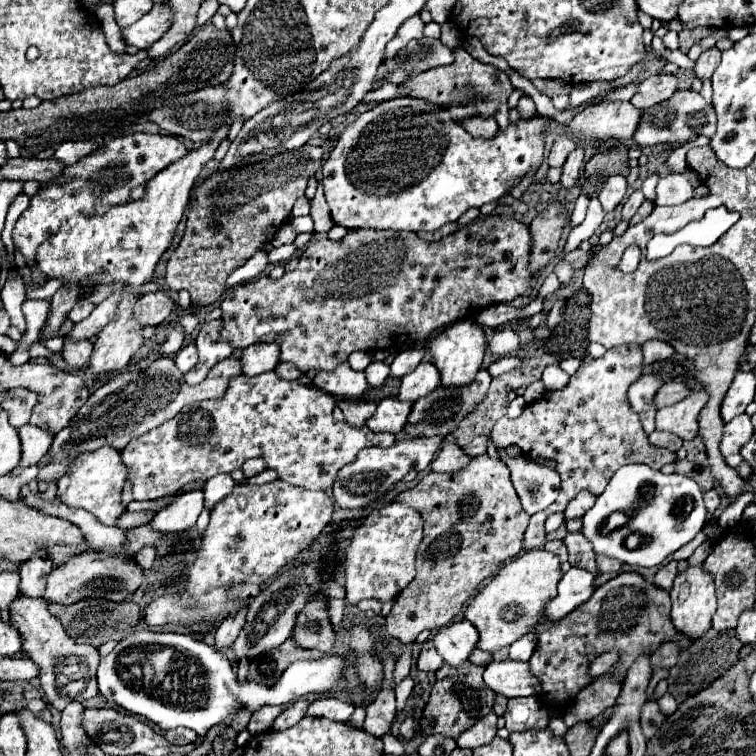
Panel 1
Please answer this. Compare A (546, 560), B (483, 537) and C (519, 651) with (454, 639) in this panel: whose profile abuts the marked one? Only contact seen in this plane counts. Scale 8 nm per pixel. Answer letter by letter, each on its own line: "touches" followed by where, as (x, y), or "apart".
A: touches (475, 629)
B: touches (446, 625)
C: apart

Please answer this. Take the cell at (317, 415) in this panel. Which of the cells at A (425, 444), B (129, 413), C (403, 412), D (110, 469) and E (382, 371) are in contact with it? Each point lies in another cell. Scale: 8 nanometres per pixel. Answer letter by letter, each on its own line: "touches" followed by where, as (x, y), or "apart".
A: touches (356, 457)
B: touches (181, 409)
C: touches (378, 432)
D: touches (123, 465)
E: apart

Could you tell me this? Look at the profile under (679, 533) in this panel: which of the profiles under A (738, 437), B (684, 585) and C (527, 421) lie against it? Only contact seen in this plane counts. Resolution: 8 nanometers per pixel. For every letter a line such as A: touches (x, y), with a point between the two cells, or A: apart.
A: apart
B: apart
C: touches (624, 465)

